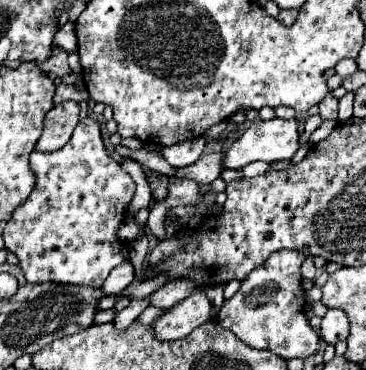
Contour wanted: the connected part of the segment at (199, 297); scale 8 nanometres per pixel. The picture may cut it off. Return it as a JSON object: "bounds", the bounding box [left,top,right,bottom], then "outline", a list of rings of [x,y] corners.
{"bounds":[153,291,211,341],"outline":[[[193,291],[189,297],[167,309],[157,321],[153,321],[153,333],[157,341],[175,341],[187,337],[193,329],[209,321],[211,303],[203,291]]]}

